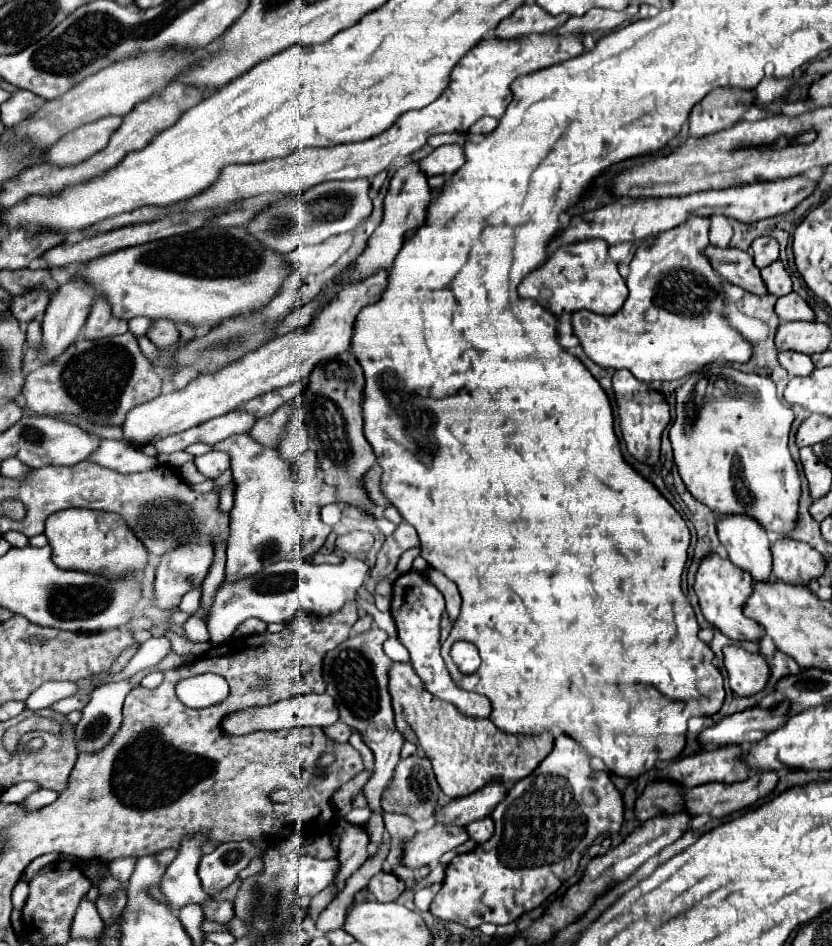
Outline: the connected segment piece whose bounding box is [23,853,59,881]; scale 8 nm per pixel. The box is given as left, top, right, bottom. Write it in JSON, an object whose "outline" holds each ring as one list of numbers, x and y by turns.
{"outline":[[50,853,37,857,37,859,35,859,27,869,25,869,23,879,25,879,25,881,31,881,31,879,33,879,33,875,35,875,39,869,50,865,53,861,56,861,57,858,59,859,59,855,57,853]]}

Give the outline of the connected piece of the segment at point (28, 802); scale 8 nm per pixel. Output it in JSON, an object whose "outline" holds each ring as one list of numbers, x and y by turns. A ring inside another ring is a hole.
{"outline":[[41,789,41,791,37,791,37,793,31,793,23,803,25,803,25,807,29,807,29,809,41,809,41,807,45,807,45,805,51,805,57,797,59,797,59,795,57,795,55,791,51,791,51,789]]}

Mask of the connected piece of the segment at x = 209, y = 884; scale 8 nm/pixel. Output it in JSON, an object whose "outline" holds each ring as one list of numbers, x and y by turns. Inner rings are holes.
{"outline":[[251,841,221,843,213,853,203,855,199,861,197,873,203,891,213,897,229,883,233,883,237,879,237,873,257,857,261,857,261,849]]}

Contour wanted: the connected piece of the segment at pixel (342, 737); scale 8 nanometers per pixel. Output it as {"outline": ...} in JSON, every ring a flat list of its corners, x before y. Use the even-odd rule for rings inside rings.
{"outline":[[337,721,337,723,331,725,331,727,327,727,329,739,333,739,333,741,337,741,337,743,347,741,347,739,351,737,351,733,353,733,353,729,349,729,349,727,347,727,345,723,341,723,341,721]]}

